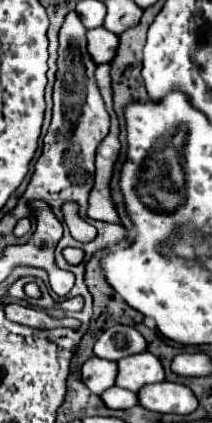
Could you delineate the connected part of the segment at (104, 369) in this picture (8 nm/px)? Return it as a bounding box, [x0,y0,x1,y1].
[81,356,117,394]

